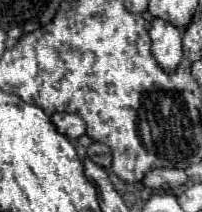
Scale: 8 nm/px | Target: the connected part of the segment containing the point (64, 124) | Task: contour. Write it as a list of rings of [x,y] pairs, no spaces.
[[[54,113],[50,119],[52,119],[56,131],[60,131],[68,139],[78,139],[80,135],[86,133],[86,123],[78,115],[72,115],[72,113]]]

